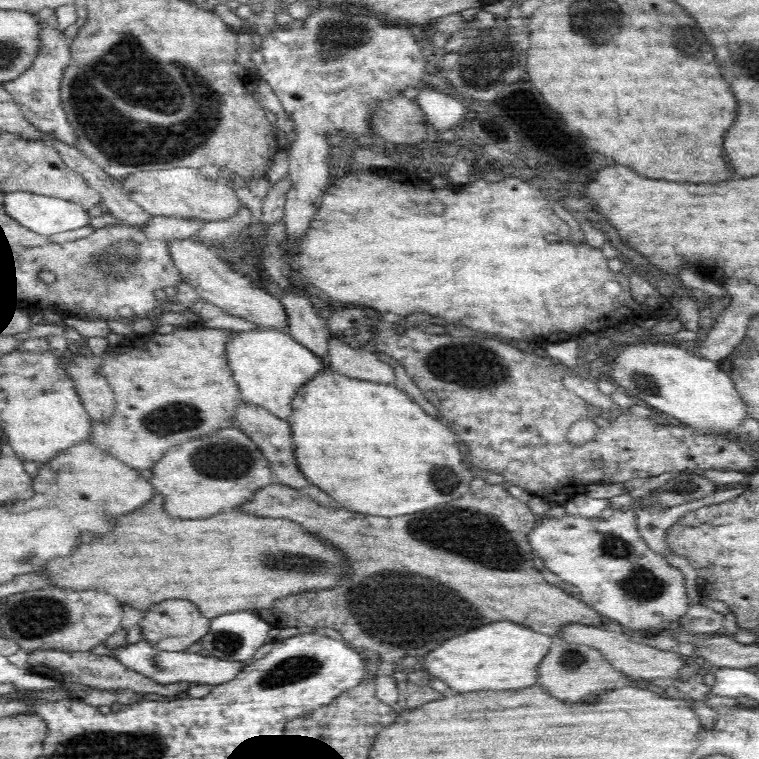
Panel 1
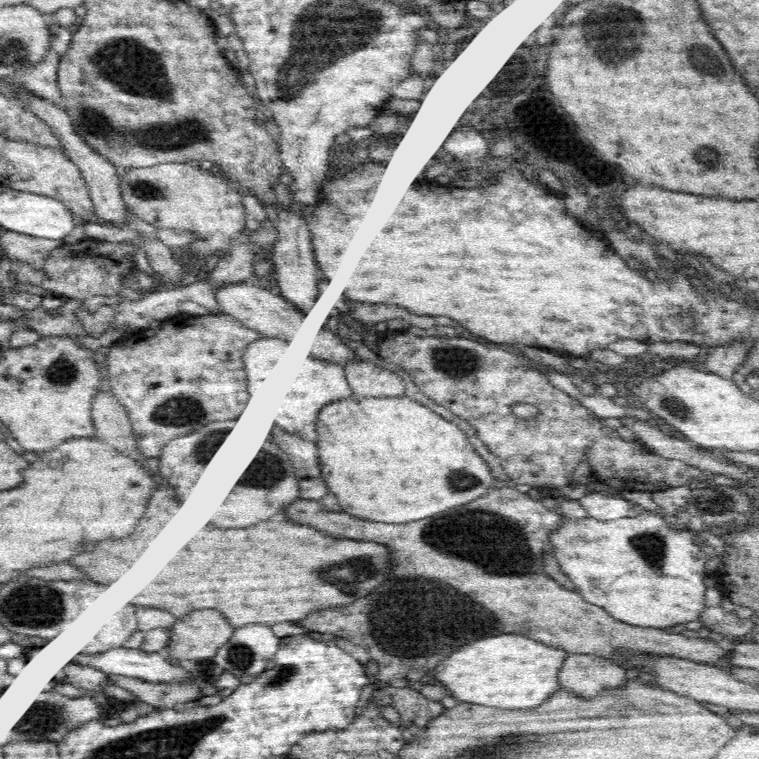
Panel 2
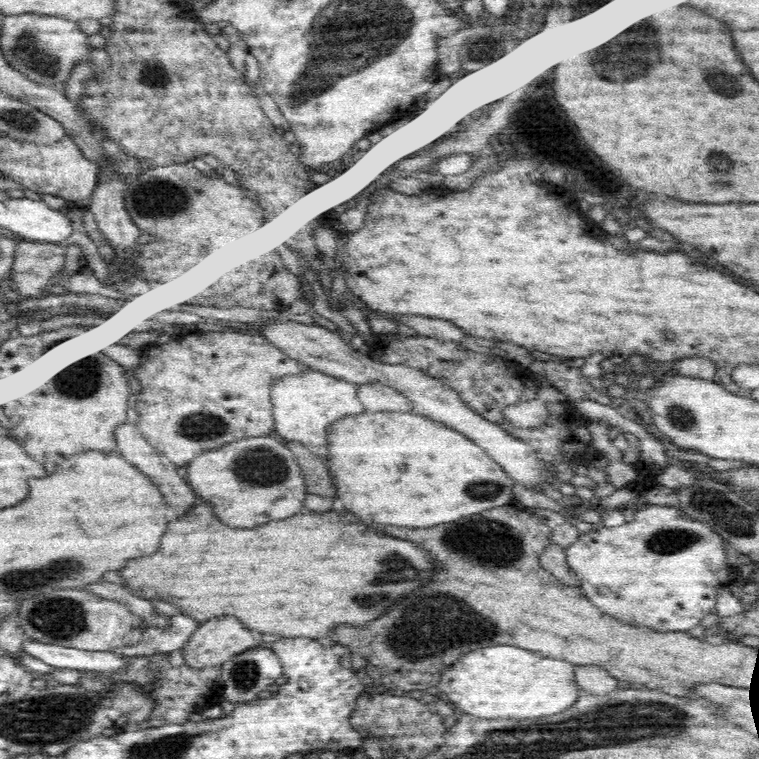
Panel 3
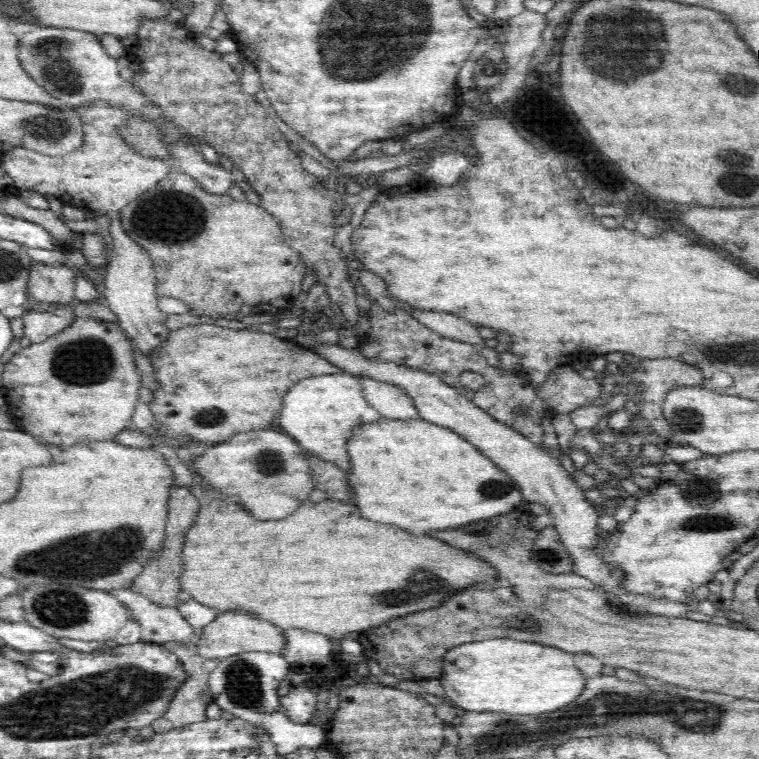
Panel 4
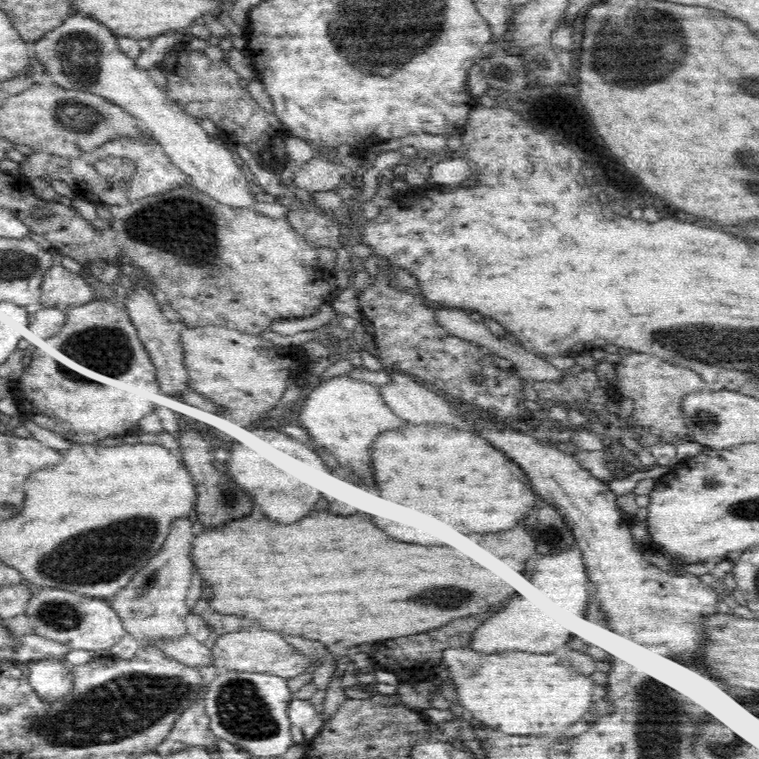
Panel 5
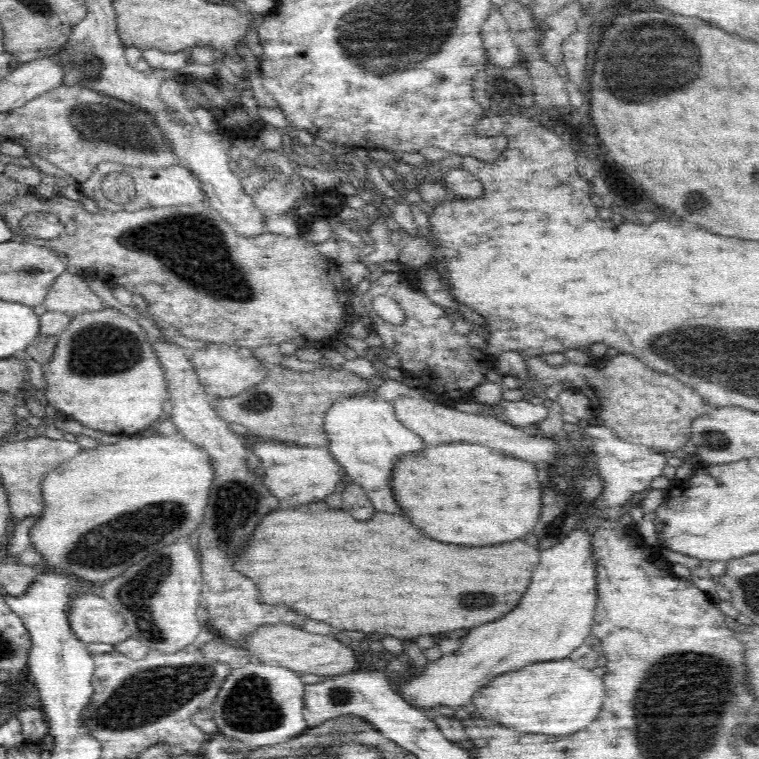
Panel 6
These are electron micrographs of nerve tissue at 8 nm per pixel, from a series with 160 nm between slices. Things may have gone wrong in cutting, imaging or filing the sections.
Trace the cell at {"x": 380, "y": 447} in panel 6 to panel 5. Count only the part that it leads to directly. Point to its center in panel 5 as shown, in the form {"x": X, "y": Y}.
{"x": 344, "y": 415}

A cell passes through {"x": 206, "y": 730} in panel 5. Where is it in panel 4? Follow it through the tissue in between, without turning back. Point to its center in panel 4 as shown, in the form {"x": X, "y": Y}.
{"x": 190, "y": 705}

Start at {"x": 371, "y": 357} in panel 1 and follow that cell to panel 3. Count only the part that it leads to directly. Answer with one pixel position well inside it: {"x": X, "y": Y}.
{"x": 375, "y": 397}

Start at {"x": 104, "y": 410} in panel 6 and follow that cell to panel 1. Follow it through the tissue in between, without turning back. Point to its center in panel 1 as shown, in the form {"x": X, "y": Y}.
{"x": 34, "y": 397}

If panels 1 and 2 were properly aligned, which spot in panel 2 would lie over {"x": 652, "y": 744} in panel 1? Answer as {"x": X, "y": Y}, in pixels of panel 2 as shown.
{"x": 658, "y": 749}

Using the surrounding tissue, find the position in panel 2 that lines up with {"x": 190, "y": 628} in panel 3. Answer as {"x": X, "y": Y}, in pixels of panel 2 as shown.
{"x": 193, "y": 625}

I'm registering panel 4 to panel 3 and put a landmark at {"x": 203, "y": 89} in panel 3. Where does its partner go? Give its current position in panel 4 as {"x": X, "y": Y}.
{"x": 206, "y": 93}

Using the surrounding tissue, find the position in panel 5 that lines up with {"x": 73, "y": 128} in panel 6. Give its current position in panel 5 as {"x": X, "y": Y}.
{"x": 76, "y": 122}

